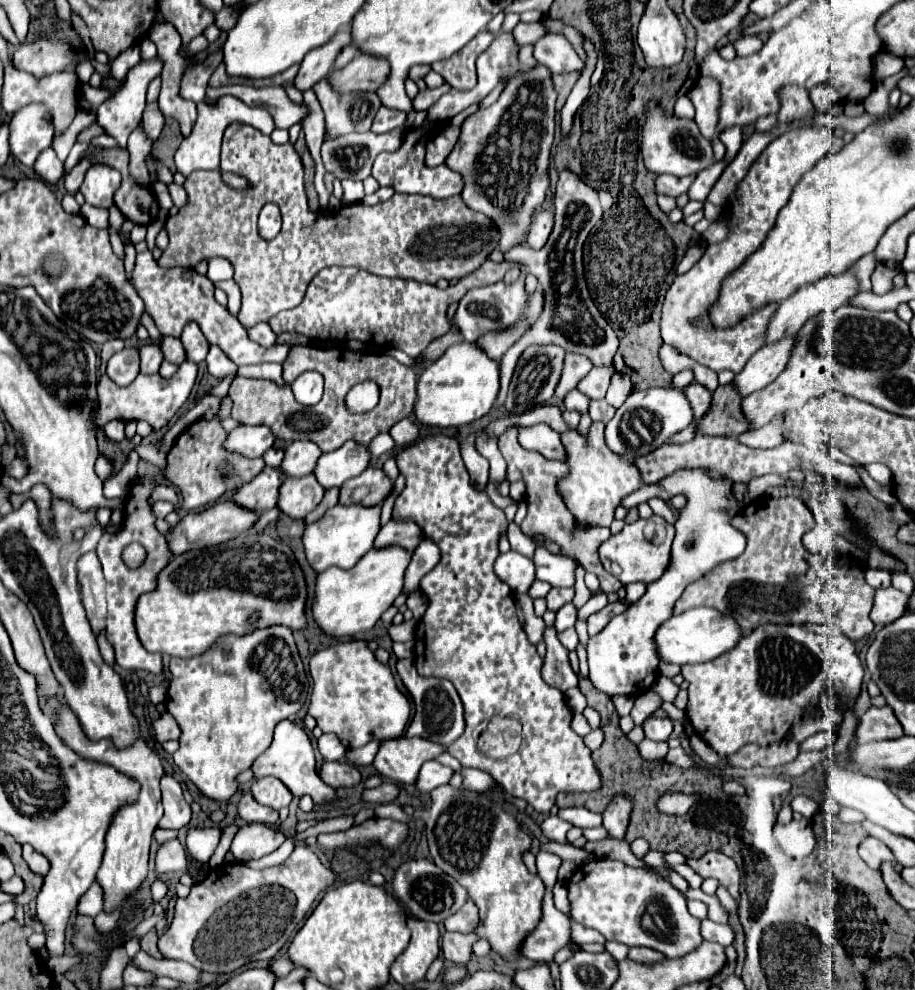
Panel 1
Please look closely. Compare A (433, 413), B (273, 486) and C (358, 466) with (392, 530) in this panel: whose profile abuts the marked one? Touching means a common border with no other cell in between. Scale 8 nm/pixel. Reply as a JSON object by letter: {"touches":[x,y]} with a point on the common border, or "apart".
{"A":"apart","B":"apart","C":"apart"}

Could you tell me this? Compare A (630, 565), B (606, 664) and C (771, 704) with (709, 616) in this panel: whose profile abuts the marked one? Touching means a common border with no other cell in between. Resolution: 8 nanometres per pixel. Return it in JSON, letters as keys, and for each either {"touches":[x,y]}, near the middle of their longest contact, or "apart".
{"A":"apart","B":{"touches":[654,637]},"C":{"touches":[715,657]}}

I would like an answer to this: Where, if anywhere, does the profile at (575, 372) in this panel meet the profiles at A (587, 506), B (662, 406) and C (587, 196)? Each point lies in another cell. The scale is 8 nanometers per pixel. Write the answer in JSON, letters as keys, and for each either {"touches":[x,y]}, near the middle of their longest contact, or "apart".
{"A":"apart","B":"apart","C":{"touches":[582,355]}}

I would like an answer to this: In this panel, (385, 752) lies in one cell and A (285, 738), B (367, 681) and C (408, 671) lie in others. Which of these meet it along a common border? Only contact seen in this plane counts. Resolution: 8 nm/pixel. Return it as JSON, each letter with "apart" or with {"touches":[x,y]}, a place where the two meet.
{"A":"apart","B":{"touches":[390,738]},"C":{"touches":[424,738]}}

